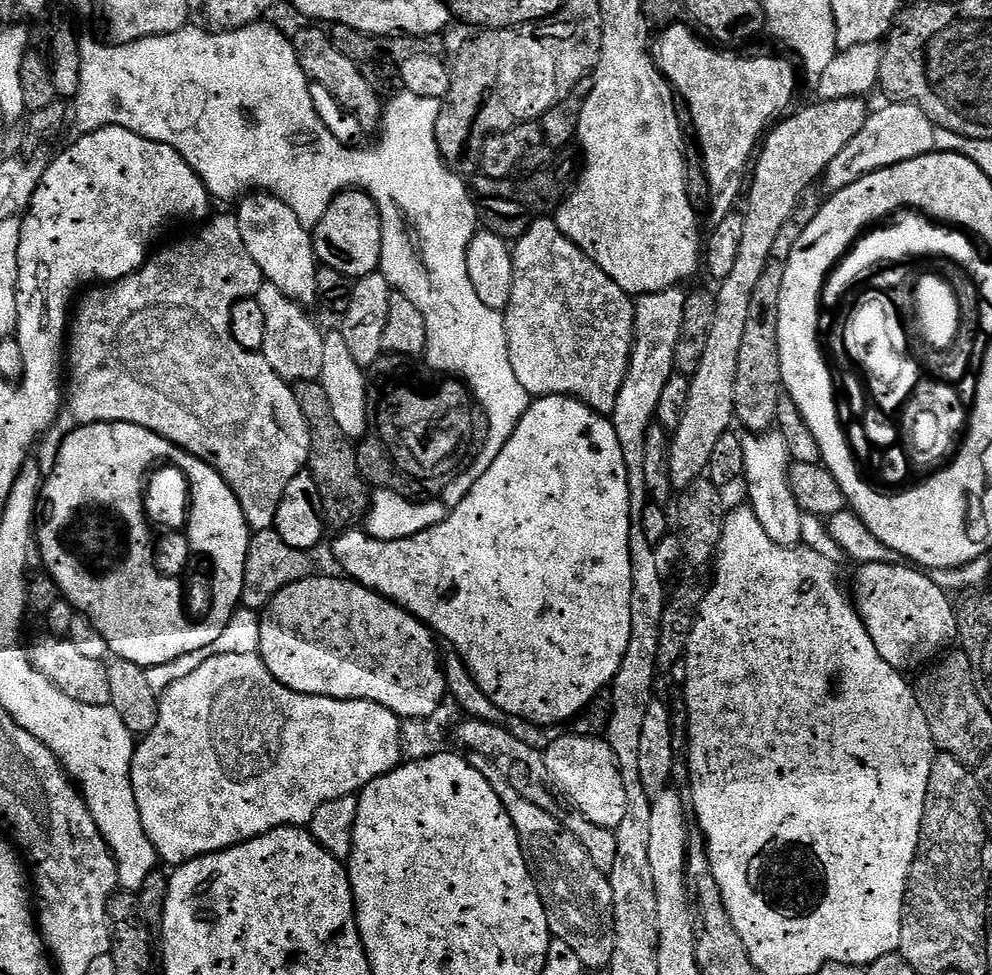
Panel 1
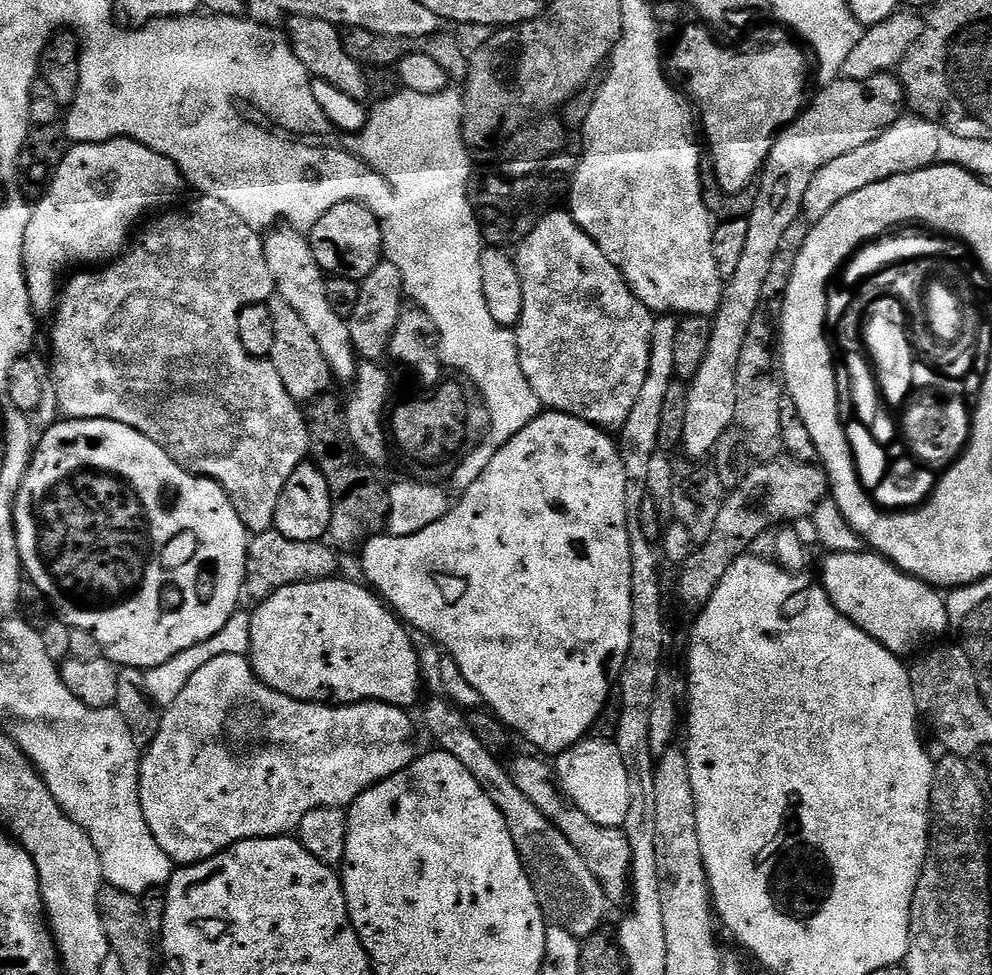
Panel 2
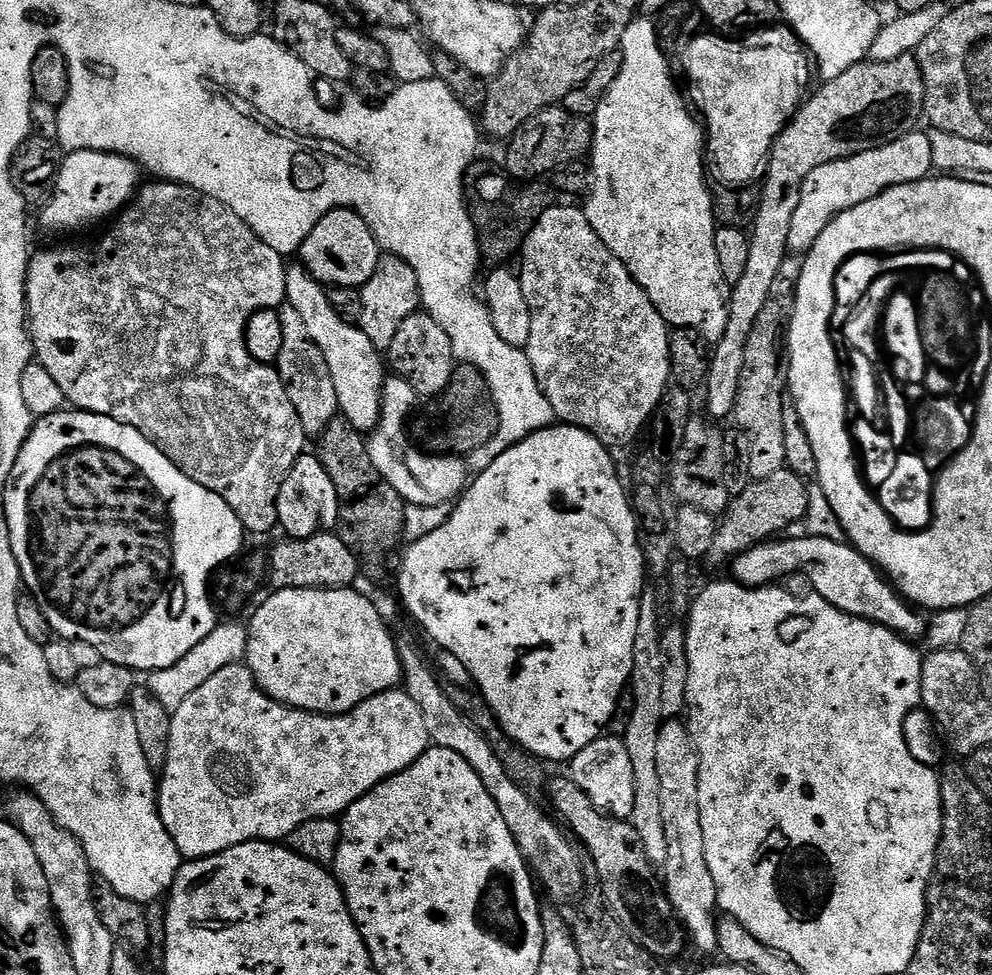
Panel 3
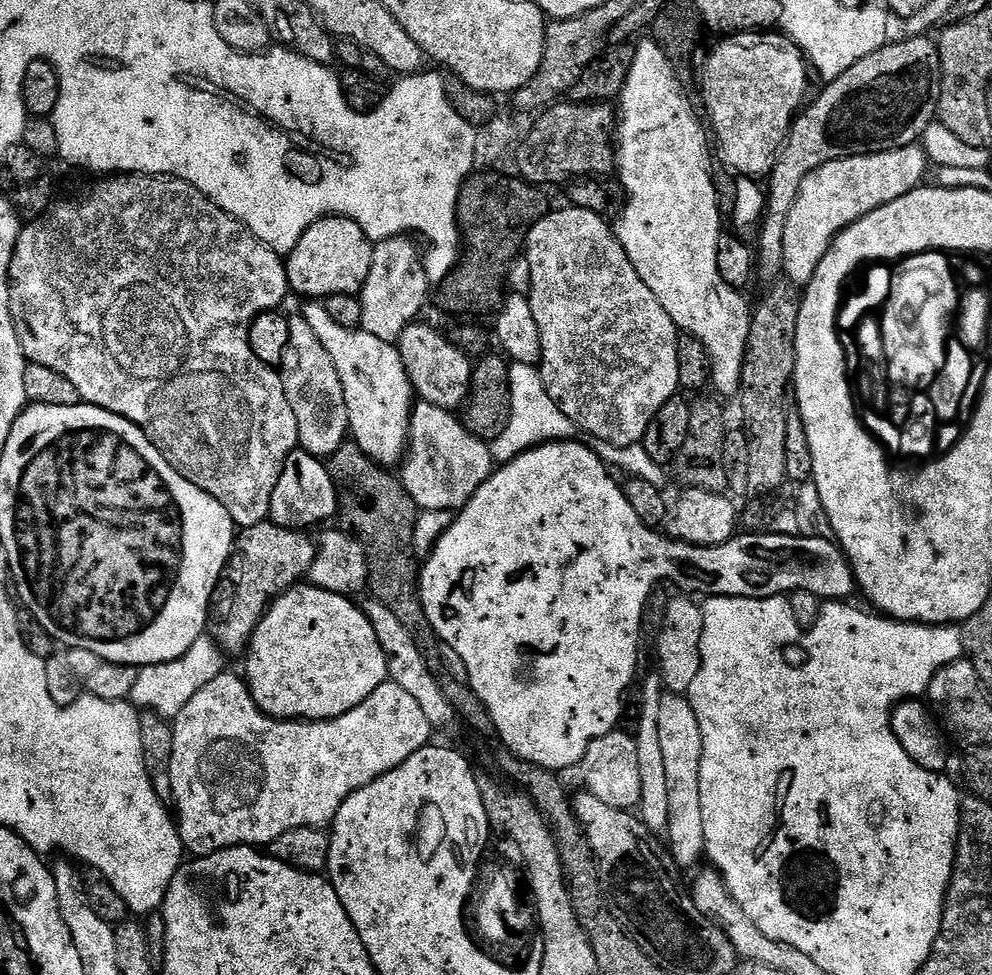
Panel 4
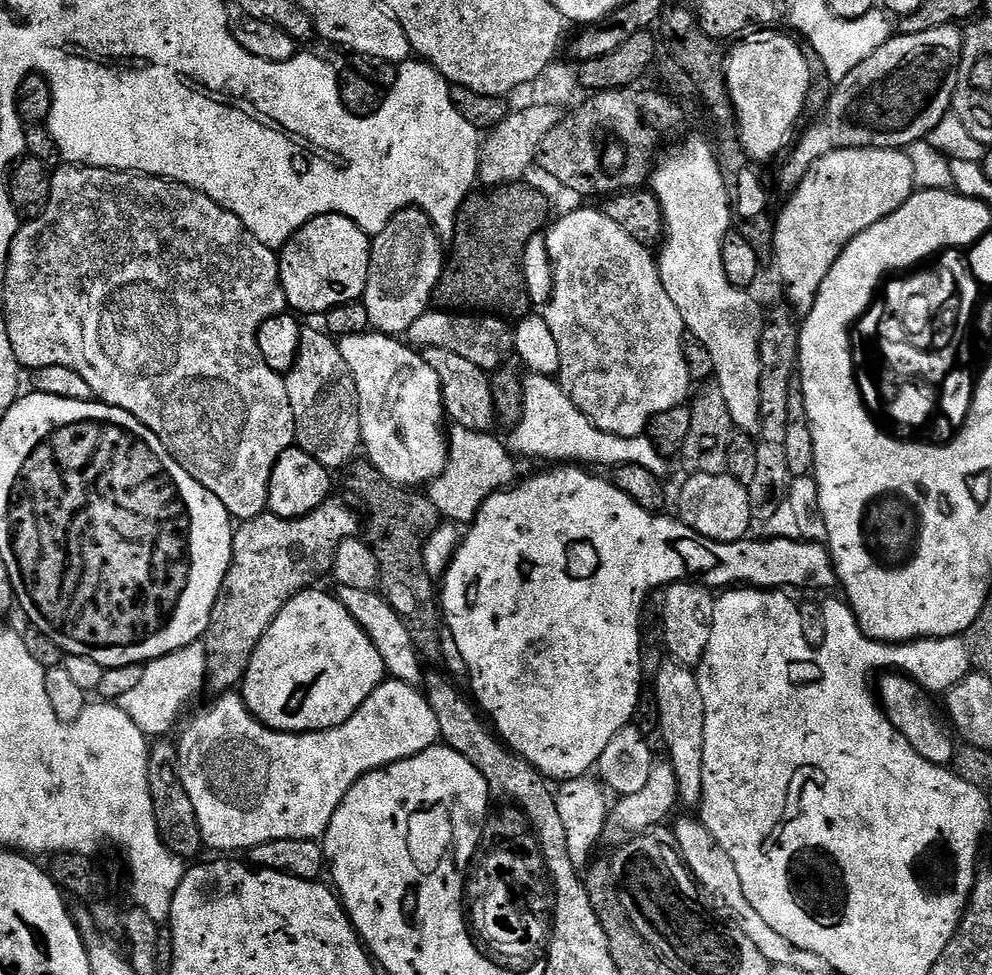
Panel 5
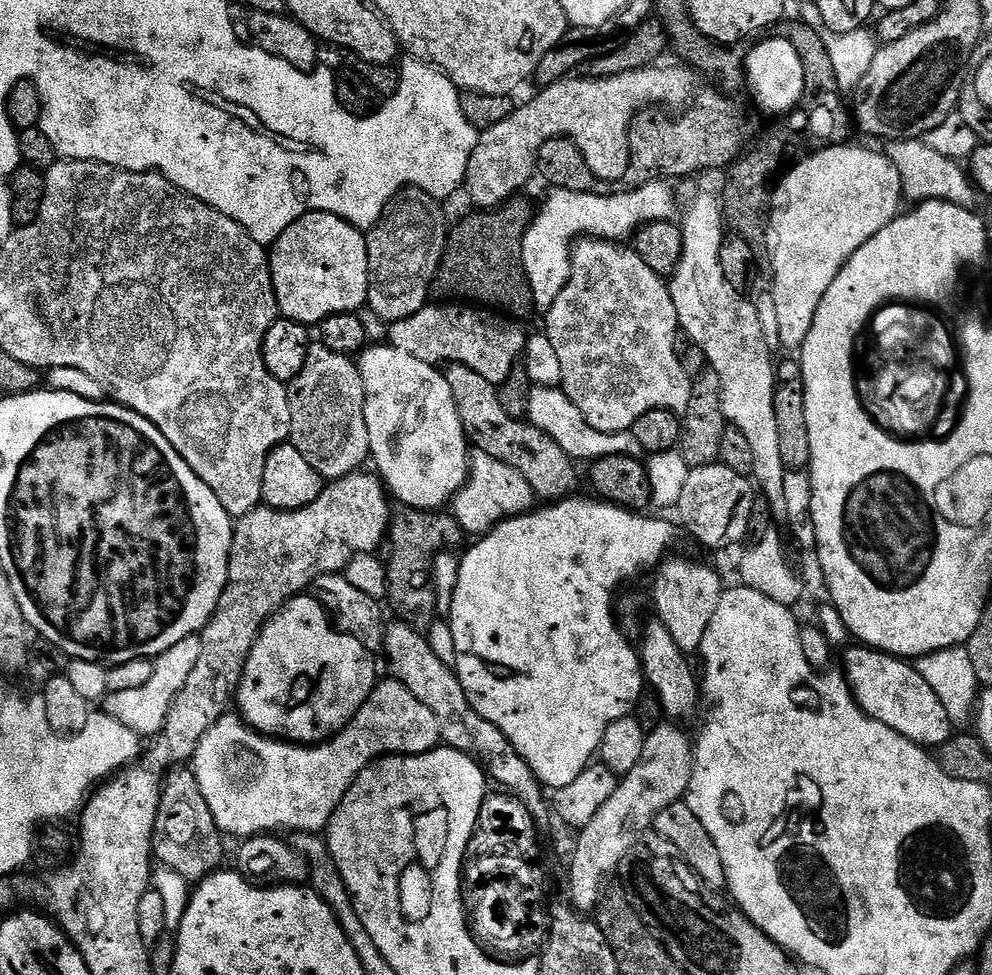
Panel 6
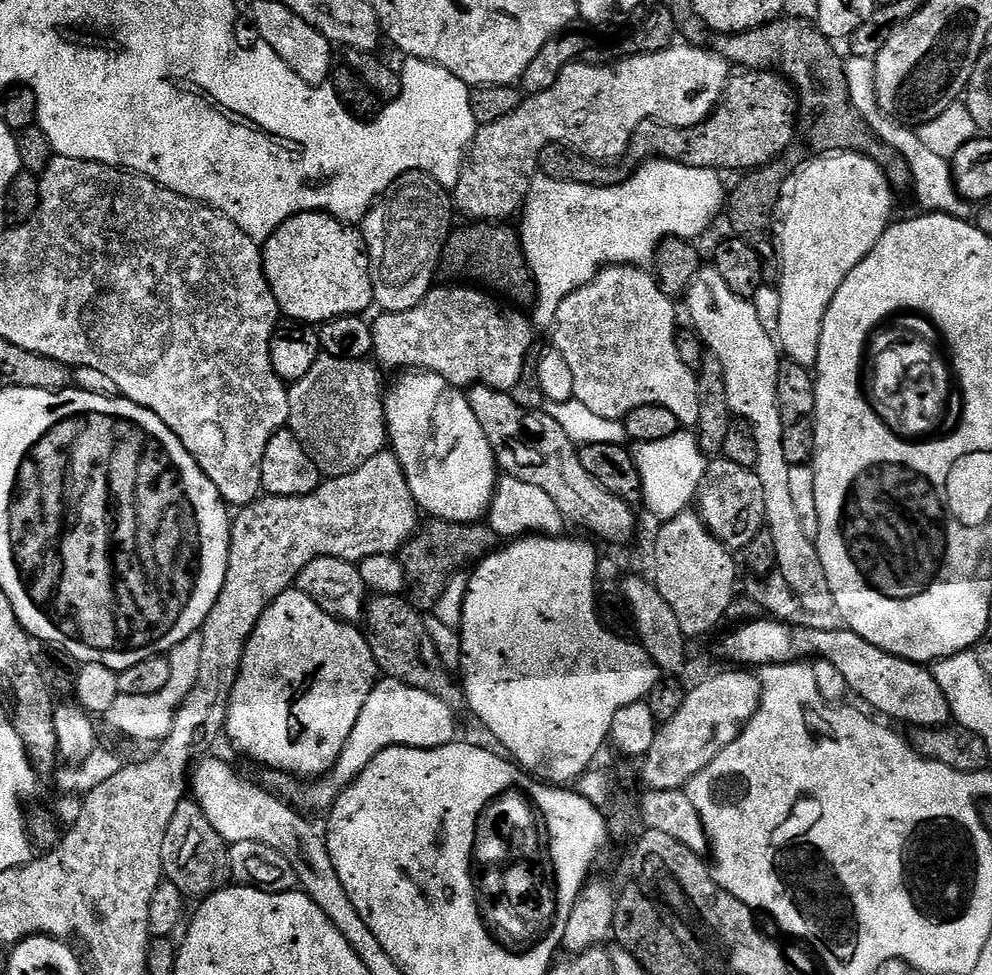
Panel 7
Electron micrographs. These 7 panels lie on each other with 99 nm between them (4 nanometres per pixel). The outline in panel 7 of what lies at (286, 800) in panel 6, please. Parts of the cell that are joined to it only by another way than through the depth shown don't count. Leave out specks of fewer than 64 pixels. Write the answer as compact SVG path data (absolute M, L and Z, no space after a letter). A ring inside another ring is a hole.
M381 679L370 698L366 698L366 706L362 706L362 714L358 714L358 722L354 722L354 730L350 730L350 738L346 738L331 772L309 783L312 785L304 792L303 807L331 809L340 793L356 781L358 774L362 774L362 770L366 770L370 761L382 754L384 748L441 748L453 743L457 736L456 716L452 712L455 712L453 705L442 702L442 698L426 690L418 690L397 680Z

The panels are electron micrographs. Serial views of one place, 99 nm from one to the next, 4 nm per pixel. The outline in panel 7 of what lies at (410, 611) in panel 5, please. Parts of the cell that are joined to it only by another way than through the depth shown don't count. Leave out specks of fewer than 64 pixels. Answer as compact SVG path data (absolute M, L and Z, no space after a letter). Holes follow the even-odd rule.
M435 518L427 522L429 524L421 523L417 527L416 533L398 553L400 565L406 574L407 599L421 614L431 613L435 609L444 584L451 576L471 569L498 547L497 534L487 523L459 524Z

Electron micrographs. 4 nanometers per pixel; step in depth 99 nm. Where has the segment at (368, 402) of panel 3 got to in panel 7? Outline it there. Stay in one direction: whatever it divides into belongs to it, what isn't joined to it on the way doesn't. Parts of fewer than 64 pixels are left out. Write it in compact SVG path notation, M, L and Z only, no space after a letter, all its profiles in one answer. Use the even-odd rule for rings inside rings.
M408 370L396 380L396 388L387 389L384 396L384 422L388 426L388 444L396 455L400 469L404 471L410 494L416 500L421 513L429 512L429 517L449 520L459 524L474 524L485 519L496 492L498 465L496 455L486 442L486 434L474 410L470 410L467 395L456 385L451 384L433 372Z

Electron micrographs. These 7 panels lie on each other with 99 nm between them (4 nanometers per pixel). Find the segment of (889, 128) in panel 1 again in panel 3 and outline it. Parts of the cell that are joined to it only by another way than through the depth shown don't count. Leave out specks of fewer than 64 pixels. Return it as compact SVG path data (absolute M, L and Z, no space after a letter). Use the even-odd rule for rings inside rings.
M909 130L904 135L889 140L887 144L879 144L877 148L826 162L826 166L810 170L800 187L798 206L794 210L794 219L790 221L789 253L806 254L814 246L814 242L818 242L822 230L830 226L833 218L882 194L887 188L929 179L933 171L930 138L927 131L916 131Z

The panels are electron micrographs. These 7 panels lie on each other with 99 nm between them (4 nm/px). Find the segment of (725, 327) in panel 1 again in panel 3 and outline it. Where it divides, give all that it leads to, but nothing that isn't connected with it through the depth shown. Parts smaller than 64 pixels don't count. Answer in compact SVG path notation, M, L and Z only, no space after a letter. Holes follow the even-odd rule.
M912 54L893 61L865 59L863 64L850 66L850 70L838 74L838 78L821 85L813 96L811 93L803 101L802 107L792 117L792 123L776 139L766 161L766 171L762 176L764 189L760 192L756 221L750 227L750 258L746 261L742 278L731 285L726 330L711 349L708 378L702 392L704 404L708 407L707 415L716 422L720 422L723 416L731 417L736 411L742 362L746 362L746 342L750 330L754 330L762 305L766 298L770 298L770 286L778 274L778 266L782 266L789 255L790 221L794 219L806 174L818 170L818 166L826 166L826 162L877 148L879 144L887 144L889 140L904 135L915 125L912 123L916 119L921 119L924 111L922 70Z

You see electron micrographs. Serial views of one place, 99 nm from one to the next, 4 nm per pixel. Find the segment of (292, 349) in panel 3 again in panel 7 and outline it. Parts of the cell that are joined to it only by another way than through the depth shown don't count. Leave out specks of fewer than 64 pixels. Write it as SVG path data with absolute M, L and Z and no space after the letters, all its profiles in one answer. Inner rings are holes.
M321 354L314 366L310 366L310 374L306 374L306 378L297 380L288 388L290 414L287 427L296 435L298 442L302 442L314 466L318 466L321 477L350 474L358 470L362 462L370 462L374 454L385 451L388 444L388 426L384 422L382 388L380 392L381 373L375 367L372 369L370 365L368 360L343 360Z

